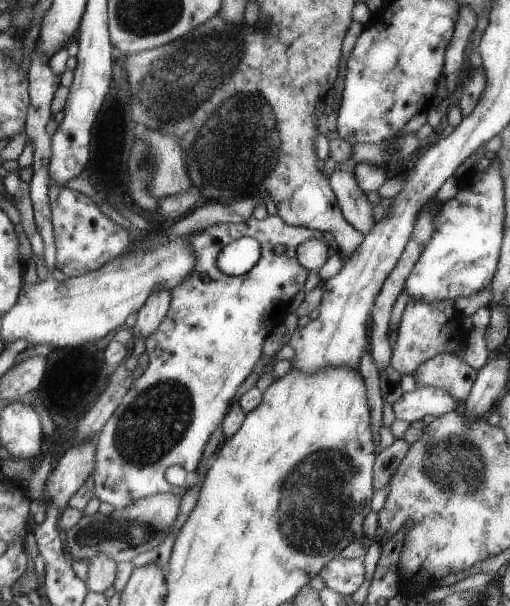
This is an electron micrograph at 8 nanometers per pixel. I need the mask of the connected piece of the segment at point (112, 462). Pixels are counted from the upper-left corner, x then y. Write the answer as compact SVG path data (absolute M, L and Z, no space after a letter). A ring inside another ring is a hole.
M258 214L251 215L238 223L217 223L209 225L207 228L199 231L195 235L195 238L191 239L191 250L195 252L196 257L198 257L194 270L191 271L191 274L187 275L187 278L183 279L183 282L180 282L179 285L174 286L169 291L171 293L171 298L169 299L169 306L164 317L160 320L158 327L156 327L150 335L145 337L145 352L148 357L148 362L142 371L135 375L134 379L131 381L130 388L128 388L128 391L119 401L118 407L116 407L114 413L112 413L108 418L108 421L106 421L106 423L100 428L97 435L97 444L94 454L95 460L91 476L93 481L92 487L94 487L93 495L100 502L103 501L109 503L114 508L121 508L130 505L138 498L142 499L146 496L163 494L164 492L180 497L185 492L185 485L173 486L168 484L166 480L164 480L164 471L166 471L170 465L179 465L188 473L189 476L191 476L191 474L197 469L204 444L208 441L208 436L212 431L214 431L214 429L216 429L218 424L222 423L222 419L226 417L226 411L228 411L228 409L230 409L230 405L232 405L230 398L232 397L234 390L250 373L252 366L260 357L260 343L264 341L264 338L268 333L270 333L270 331L273 331L274 325L282 324L283 319L280 319L279 317L285 317L286 313L288 313L288 301L294 297L294 293L303 289L302 284L306 279L308 271L298 263L295 249L305 239L312 238L322 239L321 231L311 230L310 228L302 226L285 224L278 214L269 216ZM242 236L250 236L251 238L257 239L257 242L260 244L260 257L258 258L256 265L254 265L250 271L239 276L227 276L216 267L216 256L222 249L222 246L228 245ZM274 245L282 245L282 247L284 247L283 253L276 254L273 248Z

